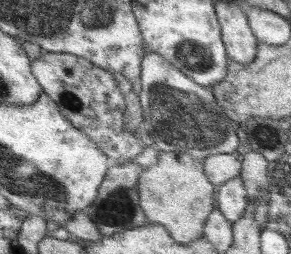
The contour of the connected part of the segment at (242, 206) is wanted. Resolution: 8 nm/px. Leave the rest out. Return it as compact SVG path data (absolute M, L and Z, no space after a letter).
M234 176L232 180L228 180L218 189L218 210L222 212L222 216L228 222L236 222L240 220L244 212L246 212L248 204L248 196L242 184L242 176Z

